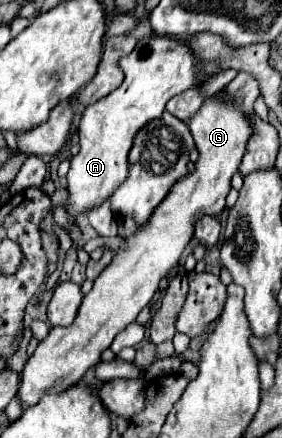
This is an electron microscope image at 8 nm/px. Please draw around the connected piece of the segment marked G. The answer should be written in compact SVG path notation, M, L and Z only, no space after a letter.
M239 72L222 91L218 91L214 97L208 97L202 103L202 107L190 117L188 127L192 131L192 137L194 137L198 153L200 153L196 171L192 175L186 175L182 181L178 181L178 185L174 185L174 189L166 197L166 201L162 201L162 205L158 205L158 209L154 211L154 217L150 219L150 225L146 225L146 229L136 229L136 233L132 237L124 237L124 249L120 253L116 253L114 259L110 261L110 265L98 275L92 291L82 299L82 305L78 309L74 323L68 327L52 327L48 337L38 343L36 351L28 357L28 361L24 365L22 381L20 381L20 387L16 393L16 397L20 399L20 403L24 407L36 405L36 401L52 389L60 391L60 389L66 389L66 387L78 383L84 377L84 373L100 361L100 353L110 347L112 339L126 325L136 321L138 313L150 303L150 299L154 297L154 293L158 289L160 279L168 275L168 271L178 263L184 247L190 243L192 233L194 233L194 223L204 215L222 213L226 195L230 191L230 179L238 171L238 167L242 163L242 155L248 147L248 141L254 135L252 105L258 97L260 97L258 81L250 73Z

